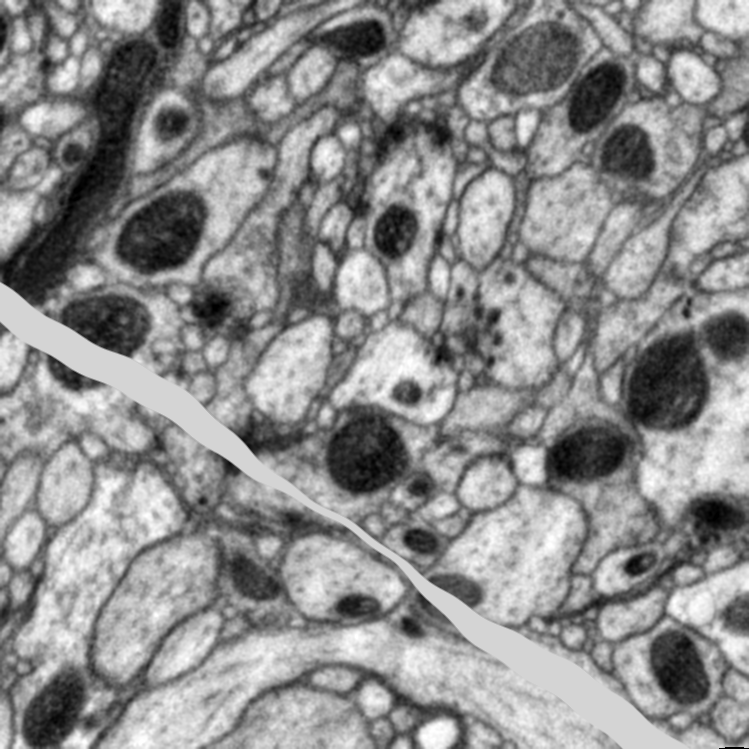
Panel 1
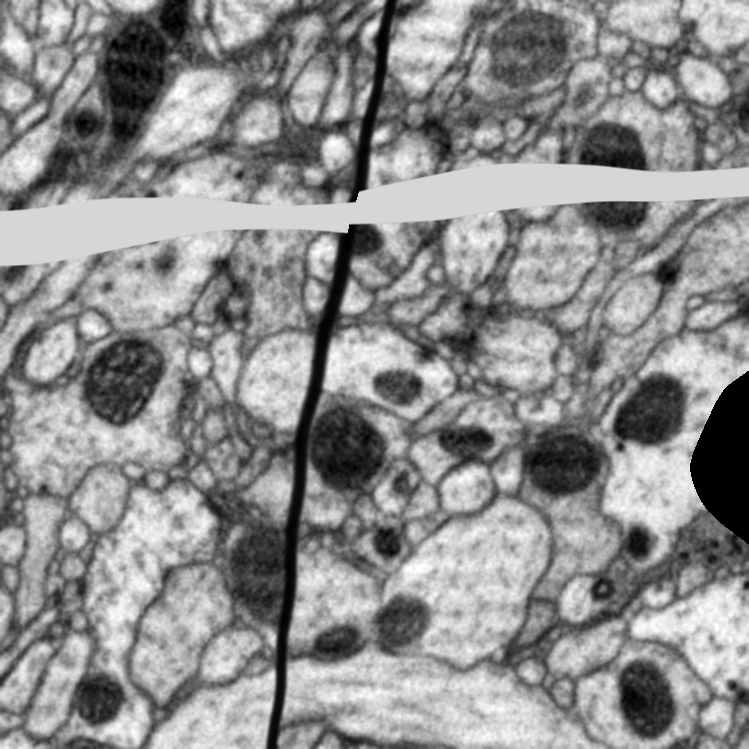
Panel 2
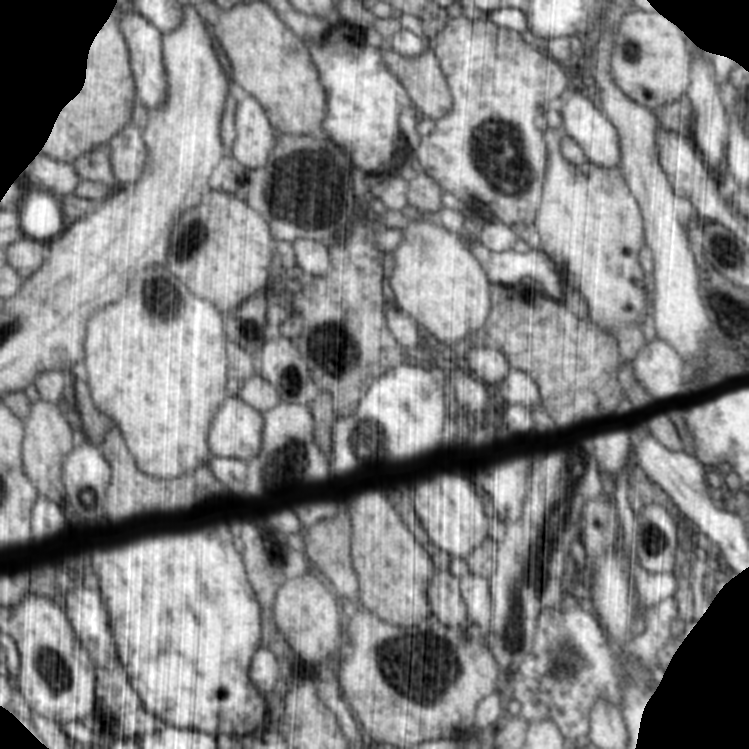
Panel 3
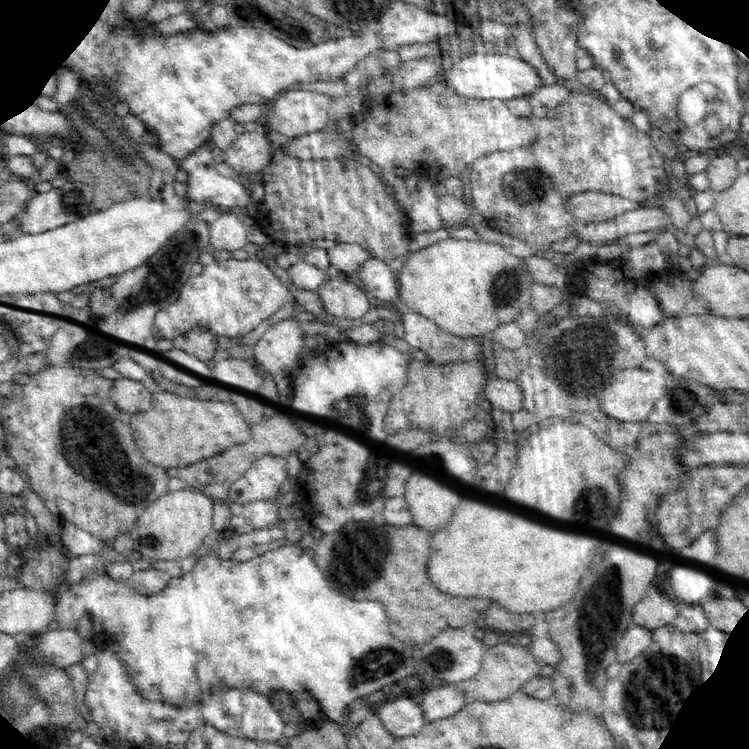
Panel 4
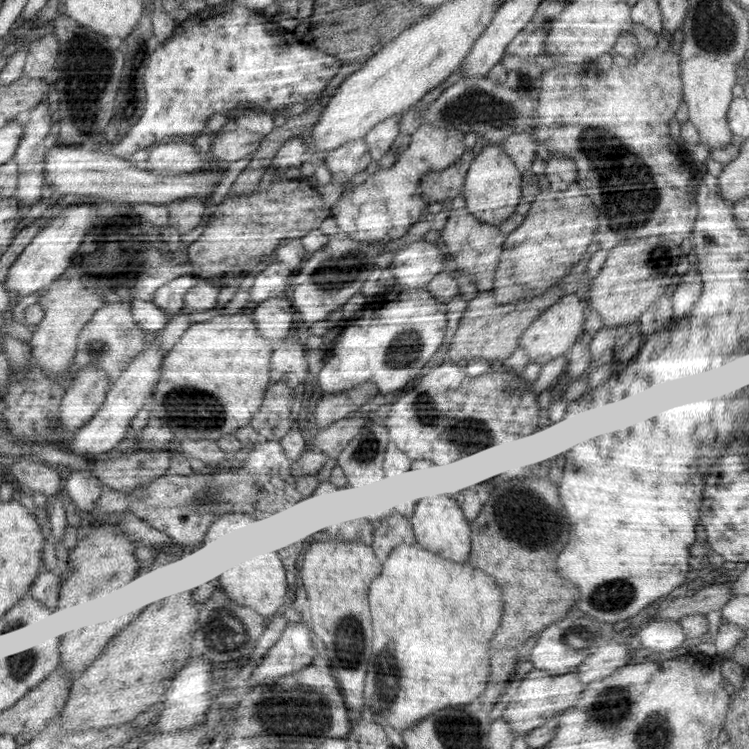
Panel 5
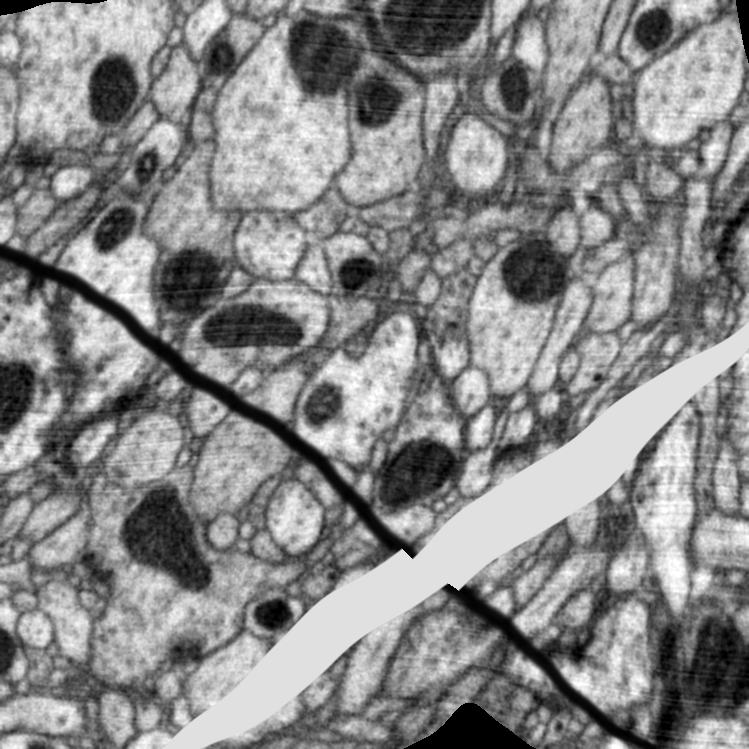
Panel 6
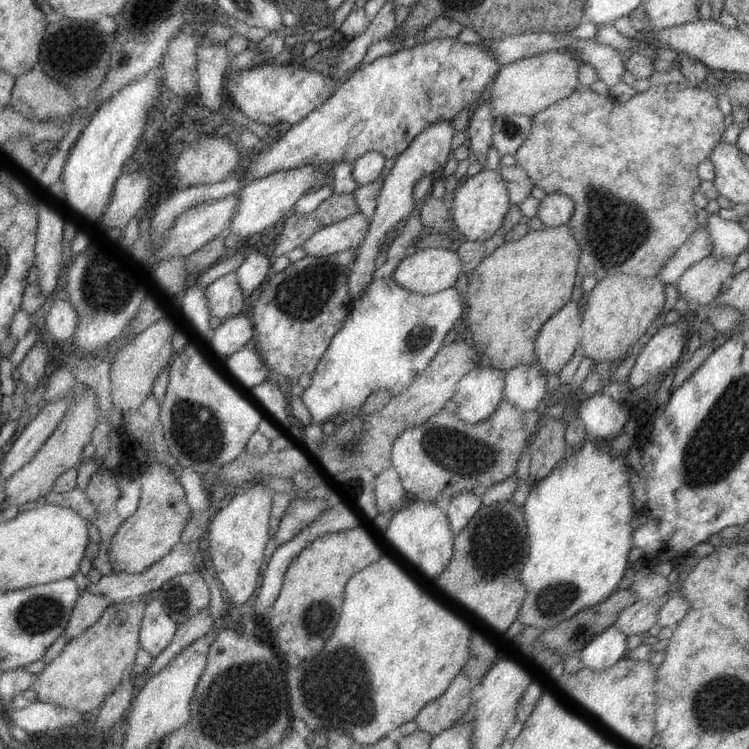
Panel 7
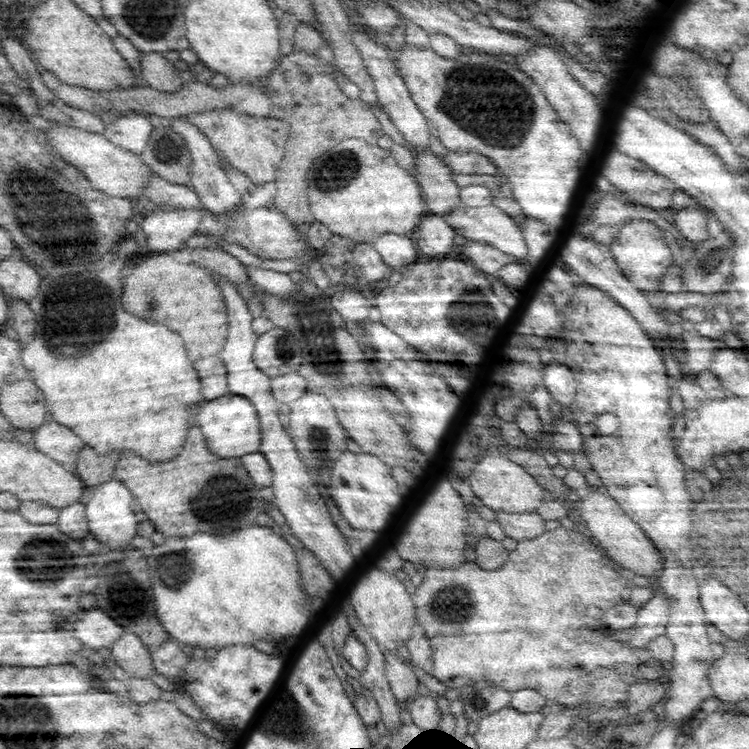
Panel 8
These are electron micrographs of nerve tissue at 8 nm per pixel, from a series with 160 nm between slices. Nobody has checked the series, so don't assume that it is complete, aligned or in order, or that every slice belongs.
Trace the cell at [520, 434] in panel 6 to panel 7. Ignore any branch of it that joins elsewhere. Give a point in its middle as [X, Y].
[223, 297]

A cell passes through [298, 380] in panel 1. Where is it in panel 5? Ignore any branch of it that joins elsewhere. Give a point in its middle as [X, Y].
[215, 378]

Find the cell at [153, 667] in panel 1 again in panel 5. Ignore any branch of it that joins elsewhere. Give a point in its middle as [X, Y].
[255, 577]

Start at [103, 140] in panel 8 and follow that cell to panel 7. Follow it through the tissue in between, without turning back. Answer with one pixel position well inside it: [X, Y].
[162, 704]

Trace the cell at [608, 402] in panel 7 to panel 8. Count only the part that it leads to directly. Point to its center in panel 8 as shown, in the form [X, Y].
[300, 748]

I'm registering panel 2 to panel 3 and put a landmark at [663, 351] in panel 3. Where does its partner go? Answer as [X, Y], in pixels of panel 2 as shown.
[208, 133]

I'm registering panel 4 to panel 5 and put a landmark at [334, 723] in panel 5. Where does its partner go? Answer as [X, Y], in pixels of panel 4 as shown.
[690, 530]

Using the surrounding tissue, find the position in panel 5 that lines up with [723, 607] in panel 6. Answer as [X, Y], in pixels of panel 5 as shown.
[63, 119]

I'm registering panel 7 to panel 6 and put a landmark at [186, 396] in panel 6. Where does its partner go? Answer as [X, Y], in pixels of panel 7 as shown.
[572, 360]

